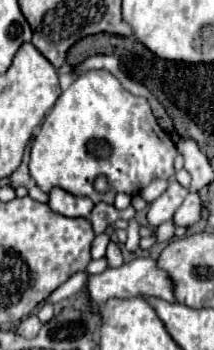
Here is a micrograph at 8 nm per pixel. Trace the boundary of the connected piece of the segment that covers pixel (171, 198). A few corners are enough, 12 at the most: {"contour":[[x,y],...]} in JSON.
{"contour":[[171,181],[167,191],[151,203],[149,225],[173,219],[187,189]]}

